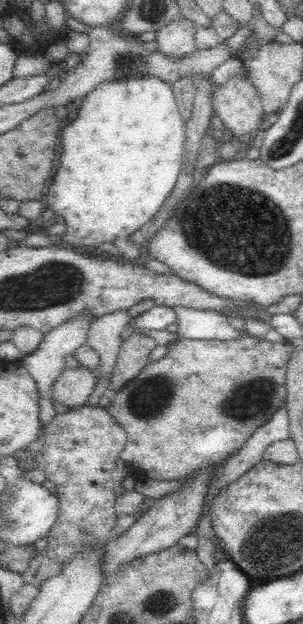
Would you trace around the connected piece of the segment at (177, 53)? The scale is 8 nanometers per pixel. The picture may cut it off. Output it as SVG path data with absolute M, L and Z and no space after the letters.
M178 18L178 20L168 22L168 26L162 26L158 30L158 36L156 36L158 50L176 60L192 54L194 50L198 50L196 30L198 26L188 18Z

